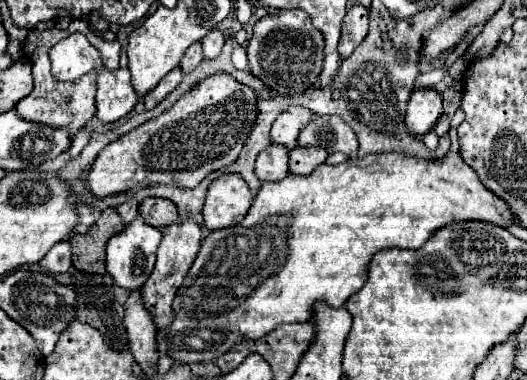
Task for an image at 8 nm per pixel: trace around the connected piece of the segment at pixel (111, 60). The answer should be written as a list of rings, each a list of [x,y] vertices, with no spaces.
[[[72,21],[68,25],[66,31],[58,31],[58,29],[48,29],[48,31],[30,31],[28,37],[34,37],[34,41],[24,41],[22,51],[28,57],[30,65],[32,65],[32,75],[34,75],[34,89],[28,97],[20,99],[16,105],[16,111],[20,113],[20,117],[24,117],[26,121],[36,121],[38,125],[52,125],[52,129],[68,129],[68,133],[72,133],[72,137],[94,117],[96,107],[94,107],[94,95],[96,95],[96,75],[94,73],[86,73],[76,81],[70,83],[62,83],[62,81],[54,81],[54,77],[50,75],[50,59],[48,59],[48,51],[64,37],[68,37],[70,33],[86,33],[88,41],[100,51],[100,57],[104,61],[104,65],[108,69],[118,69],[118,57],[120,57],[120,43],[118,41],[106,41],[102,37],[98,37],[90,27],[88,21]]]

